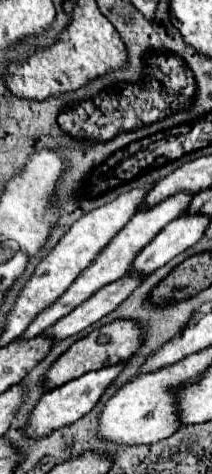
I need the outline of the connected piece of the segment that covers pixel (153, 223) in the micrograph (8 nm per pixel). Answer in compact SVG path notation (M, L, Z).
M175 194L175 196L167 198L165 202L161 202L159 206L155 206L155 208L151 208L151 210L147 210L147 212L137 212L137 214L117 232L117 236L99 252L99 256L91 262L91 266L85 268L85 270L73 280L73 284L65 290L65 294L59 296L59 298L55 300L55 304L47 306L43 312L39 312L39 314L35 316L35 320L33 320L33 322L29 324L29 328L19 336L19 340L31 340L31 338L43 334L49 326L53 326L59 318L67 316L71 310L75 310L81 302L85 302L85 300L87 300L91 294L95 294L99 288L111 284L113 280L123 278L123 276L127 274L127 266L131 266L131 262L133 262L133 256L135 256L141 248L145 248L145 246L157 236L157 232L163 230L163 226L167 226L171 220L179 218L179 216L183 214L187 202L191 202L191 198L193 198L191 194Z

